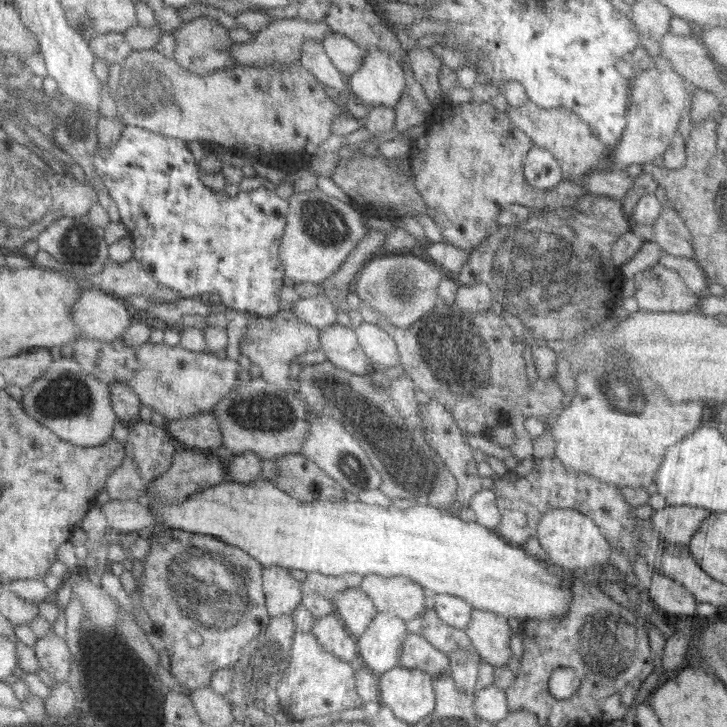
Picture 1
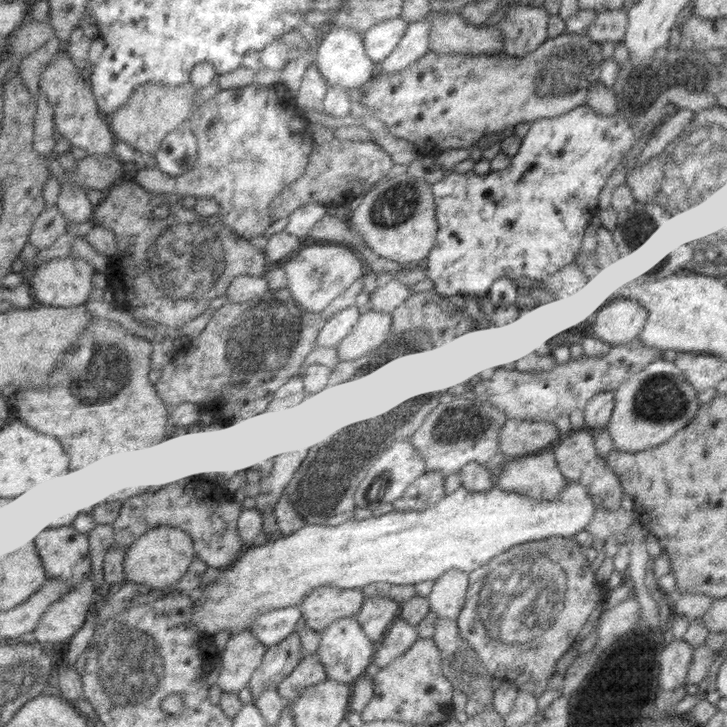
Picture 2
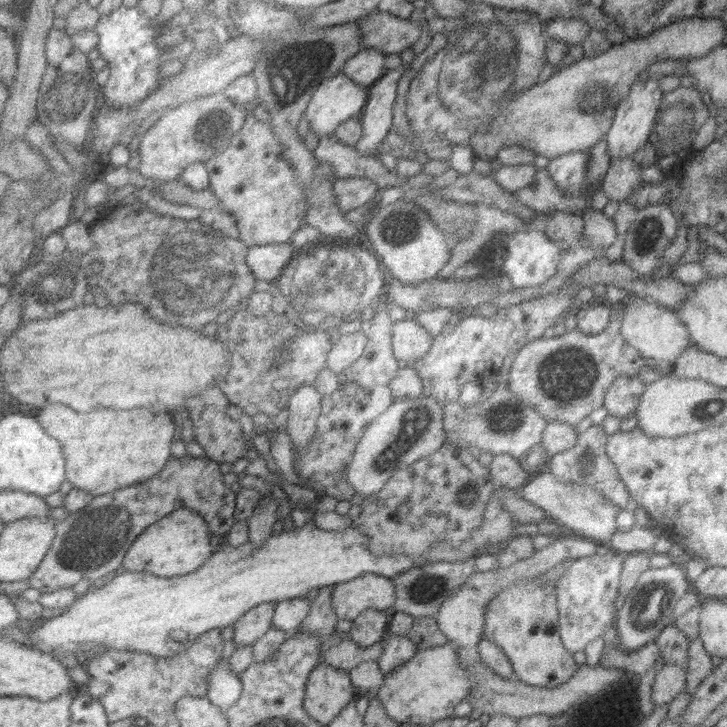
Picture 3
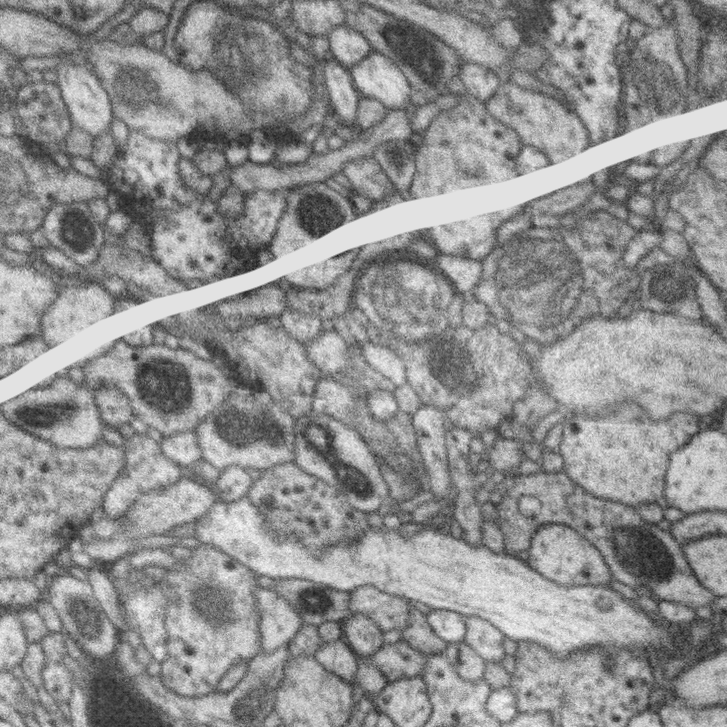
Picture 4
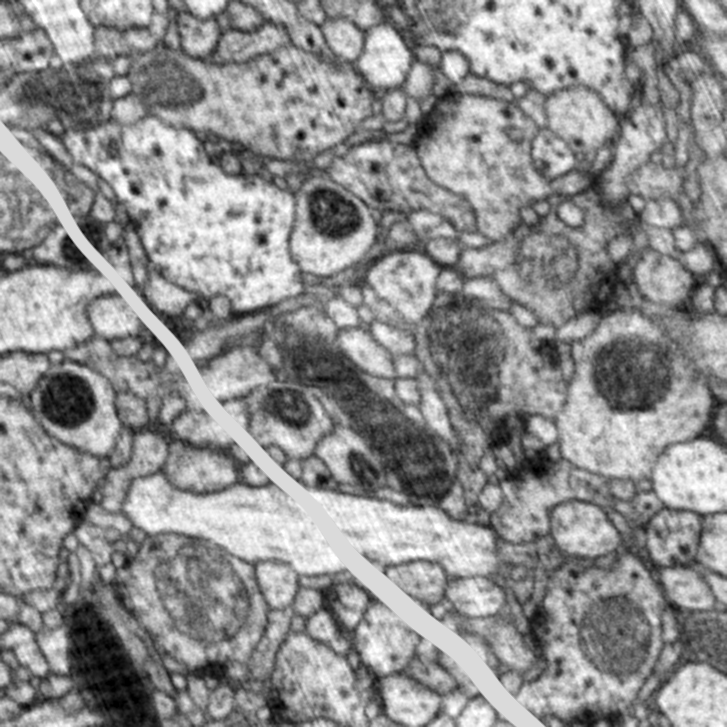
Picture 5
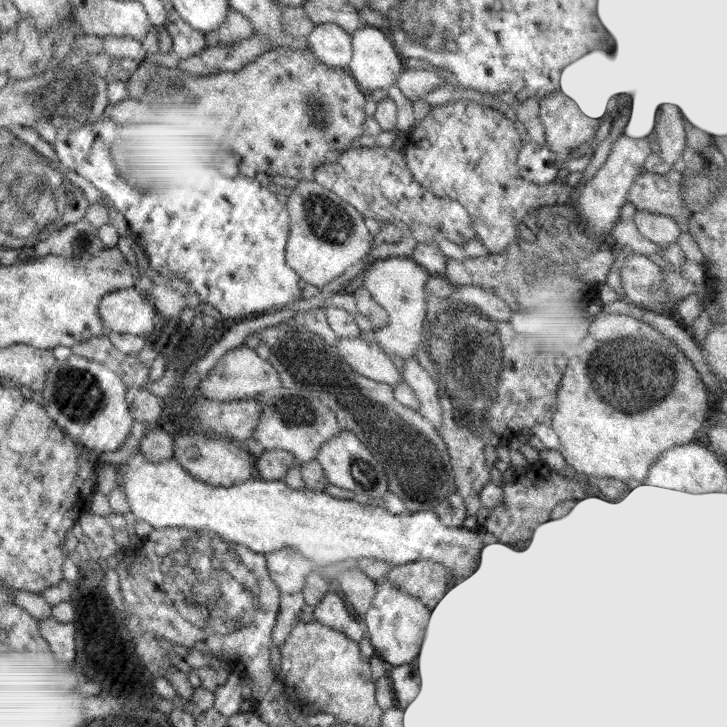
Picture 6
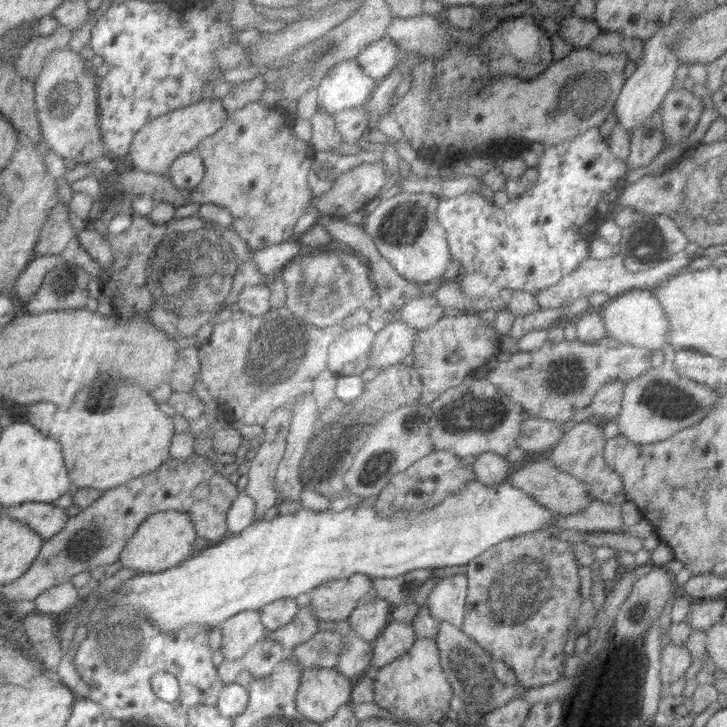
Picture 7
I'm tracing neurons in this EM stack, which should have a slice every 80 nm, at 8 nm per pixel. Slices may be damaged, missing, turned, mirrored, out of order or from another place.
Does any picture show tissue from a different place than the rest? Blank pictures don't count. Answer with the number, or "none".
none

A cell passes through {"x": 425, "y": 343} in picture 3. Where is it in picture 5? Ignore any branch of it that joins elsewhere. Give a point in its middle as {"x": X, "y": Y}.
{"x": 358, "y": 345}

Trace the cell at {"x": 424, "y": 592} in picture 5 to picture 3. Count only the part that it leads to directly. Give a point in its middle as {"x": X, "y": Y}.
{"x": 349, "y": 600}

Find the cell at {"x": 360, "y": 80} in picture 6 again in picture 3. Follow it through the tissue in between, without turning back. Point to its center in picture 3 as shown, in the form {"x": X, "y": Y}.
{"x": 337, "y": 99}

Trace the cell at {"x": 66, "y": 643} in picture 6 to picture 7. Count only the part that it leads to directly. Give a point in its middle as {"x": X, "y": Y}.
{"x": 674, "y": 660}

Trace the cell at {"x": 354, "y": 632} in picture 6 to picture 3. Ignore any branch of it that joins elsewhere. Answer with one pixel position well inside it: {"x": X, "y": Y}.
{"x": 397, "y": 650}

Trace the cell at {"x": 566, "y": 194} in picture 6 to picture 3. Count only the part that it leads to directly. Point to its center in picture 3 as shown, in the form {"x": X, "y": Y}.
{"x": 250, "y": 178}

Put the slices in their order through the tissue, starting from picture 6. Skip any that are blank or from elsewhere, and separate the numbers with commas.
6, 5, 2, 1, 7, 4, 3

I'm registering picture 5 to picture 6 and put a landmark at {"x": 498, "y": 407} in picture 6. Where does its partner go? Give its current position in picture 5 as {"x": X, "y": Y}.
{"x": 501, "y": 404}

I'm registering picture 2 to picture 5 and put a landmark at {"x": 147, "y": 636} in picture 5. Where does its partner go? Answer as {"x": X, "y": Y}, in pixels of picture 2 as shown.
{"x": 577, "y": 642}

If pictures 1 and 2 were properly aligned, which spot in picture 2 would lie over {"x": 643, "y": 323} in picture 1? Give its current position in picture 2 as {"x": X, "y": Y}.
{"x": 79, "y": 315}

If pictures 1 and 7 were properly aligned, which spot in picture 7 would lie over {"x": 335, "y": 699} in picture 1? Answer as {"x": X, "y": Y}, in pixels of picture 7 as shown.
{"x": 391, "y": 699}

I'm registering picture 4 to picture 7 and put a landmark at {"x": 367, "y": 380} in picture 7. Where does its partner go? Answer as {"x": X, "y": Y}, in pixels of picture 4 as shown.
{"x": 365, "y": 394}

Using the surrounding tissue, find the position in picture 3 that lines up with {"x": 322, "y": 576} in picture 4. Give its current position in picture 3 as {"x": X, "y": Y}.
{"x": 410, "y": 562}

